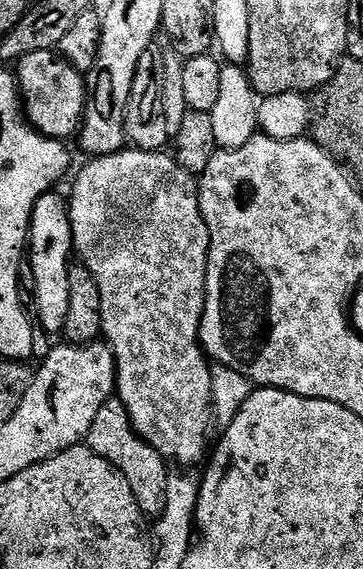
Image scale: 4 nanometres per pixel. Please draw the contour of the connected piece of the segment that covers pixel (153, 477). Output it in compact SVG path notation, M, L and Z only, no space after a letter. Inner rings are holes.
M111 398L100 406L100 414L96 414L96 422L92 422L92 430L84 441L87 448L91 448L109 467L119 468L132 490L136 494L138 504L142 511L153 513L154 507L161 505L164 500L162 487L166 484L167 461L162 459L162 455L156 451L151 444L144 442L144 438L138 434L134 424L130 420L130 415L122 401Z

